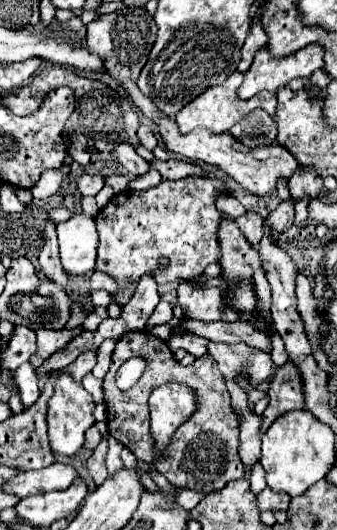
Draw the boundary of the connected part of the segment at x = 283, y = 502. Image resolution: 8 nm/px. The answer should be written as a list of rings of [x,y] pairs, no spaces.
[[[266,487],[264,491],[258,493],[258,507],[260,511],[268,511],[268,509],[288,509],[290,505],[290,495],[280,493],[280,491],[272,491],[270,487]]]

